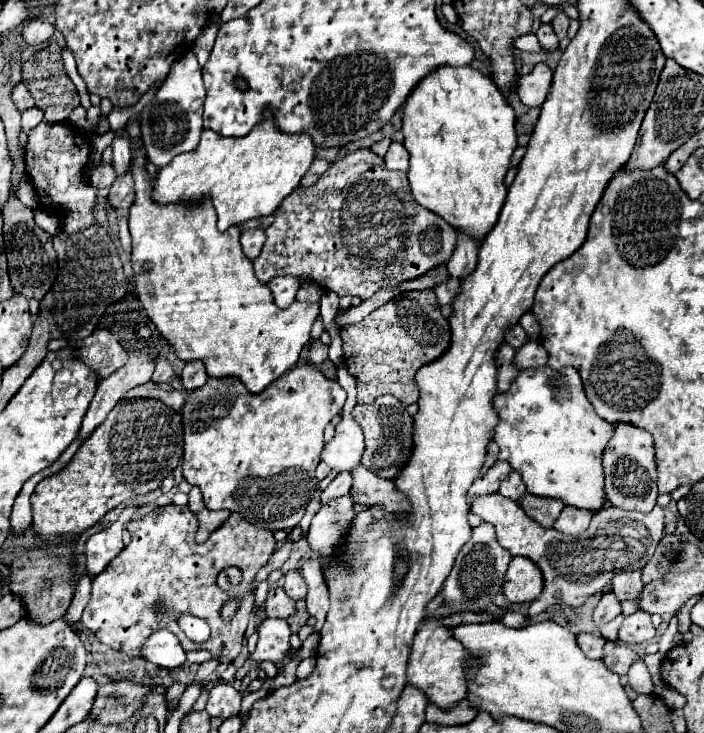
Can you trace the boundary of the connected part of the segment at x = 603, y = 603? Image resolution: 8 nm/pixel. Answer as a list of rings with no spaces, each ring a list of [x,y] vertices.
[[[607,592],[607,594],[603,594],[603,598],[601,598],[599,604],[597,604],[597,608],[595,608],[595,612],[593,612],[593,620],[595,620],[597,624],[609,622],[609,620],[613,620],[617,614],[621,614],[621,604],[615,600],[615,594],[613,594],[613,592]]]

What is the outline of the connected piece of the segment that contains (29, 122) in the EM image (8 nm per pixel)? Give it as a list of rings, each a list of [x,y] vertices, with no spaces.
[[[33,106],[33,108],[29,108],[29,110],[25,110],[25,112],[23,112],[21,126],[23,126],[23,130],[25,130],[25,132],[29,132],[29,130],[31,130],[33,126],[37,126],[41,120],[43,120],[43,110],[41,110],[41,108],[37,108],[37,106]]]

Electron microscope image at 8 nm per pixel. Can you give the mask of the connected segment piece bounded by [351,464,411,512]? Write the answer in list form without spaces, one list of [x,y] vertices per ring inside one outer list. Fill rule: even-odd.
[[[355,466],[353,470],[351,494],[357,504],[379,506],[389,512],[411,512],[411,504],[403,492],[397,490],[393,480],[379,478],[365,466]]]

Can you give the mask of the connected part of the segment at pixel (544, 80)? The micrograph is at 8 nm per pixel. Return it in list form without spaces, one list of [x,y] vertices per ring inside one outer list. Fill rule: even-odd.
[[[537,64],[533,72],[519,78],[517,84],[517,96],[527,108],[539,108],[545,102],[547,90],[551,86],[553,72],[547,68],[547,64]]]

